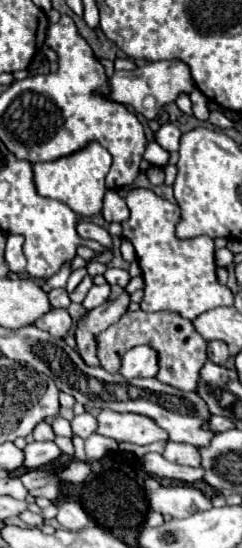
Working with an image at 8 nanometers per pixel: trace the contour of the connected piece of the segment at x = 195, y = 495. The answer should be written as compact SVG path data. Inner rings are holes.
M157 478L145 480L145 492L149 498L149 506L159 510L163 516L183 518L195 512L203 512L211 508L211 500L193 486L157 486L161 484Z

